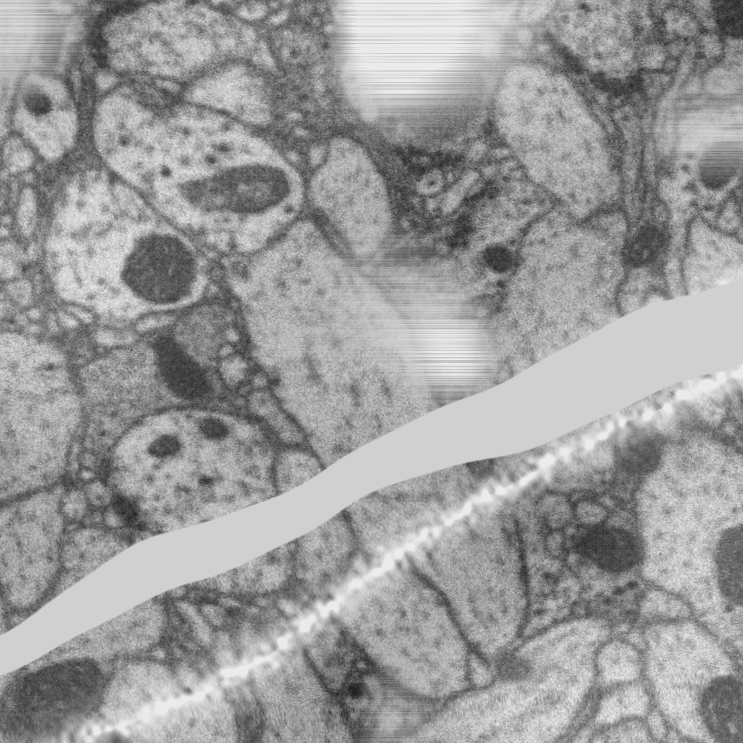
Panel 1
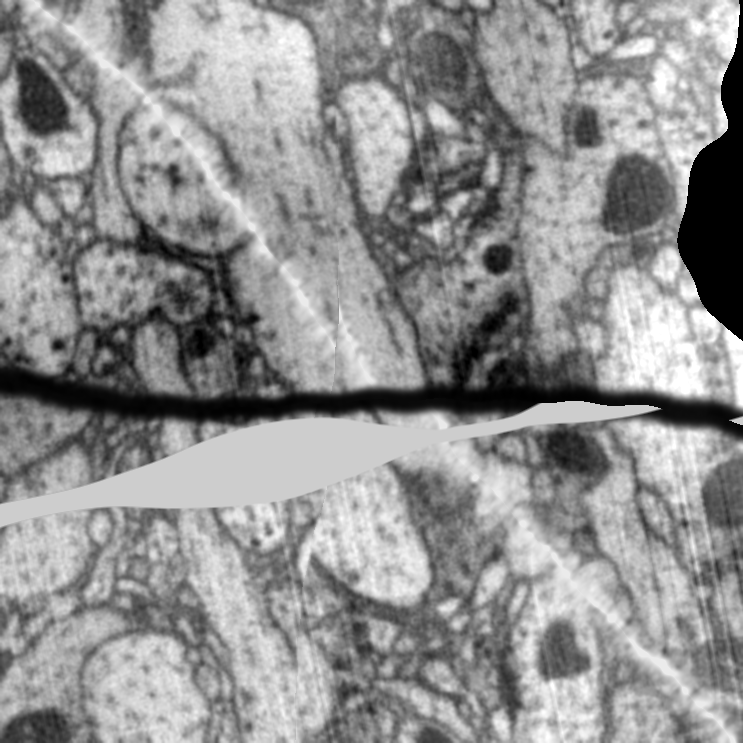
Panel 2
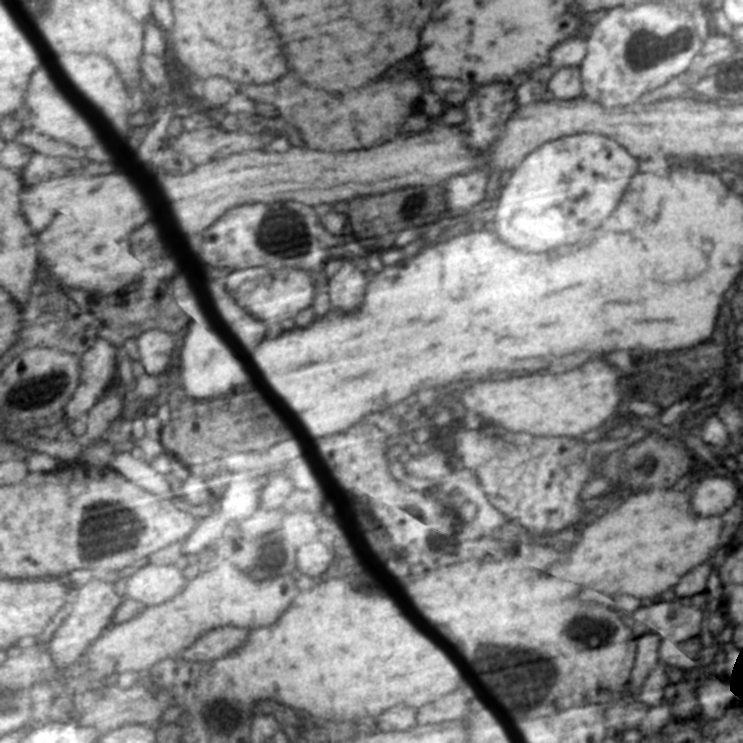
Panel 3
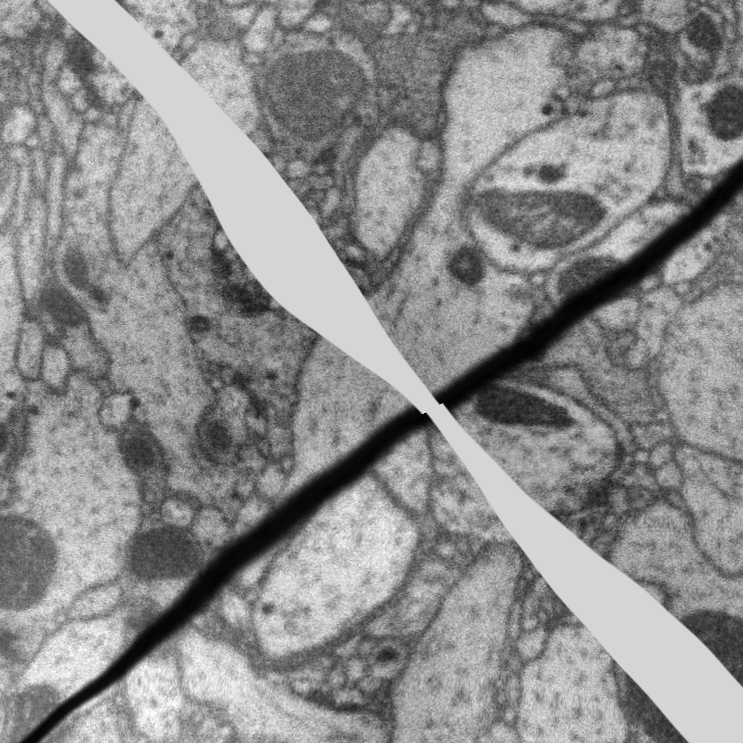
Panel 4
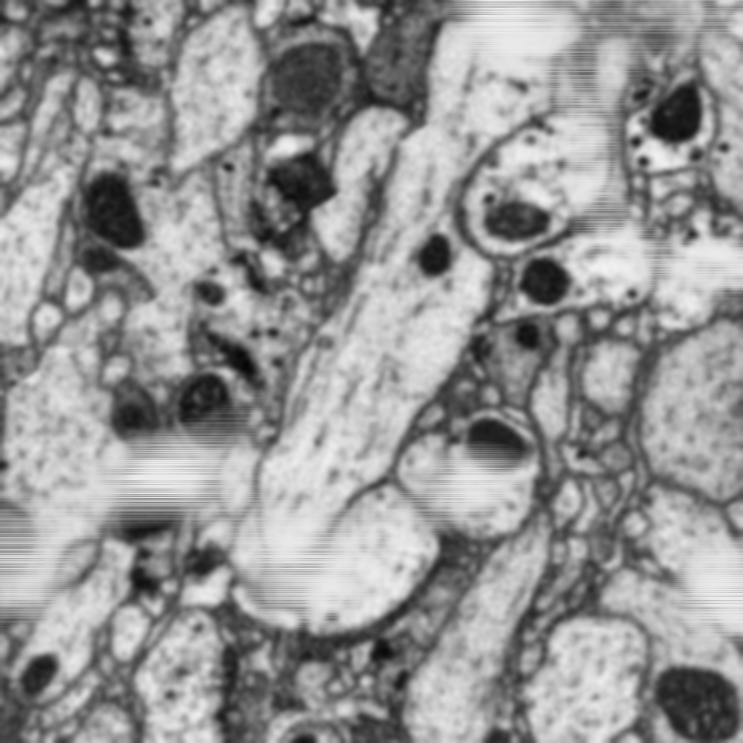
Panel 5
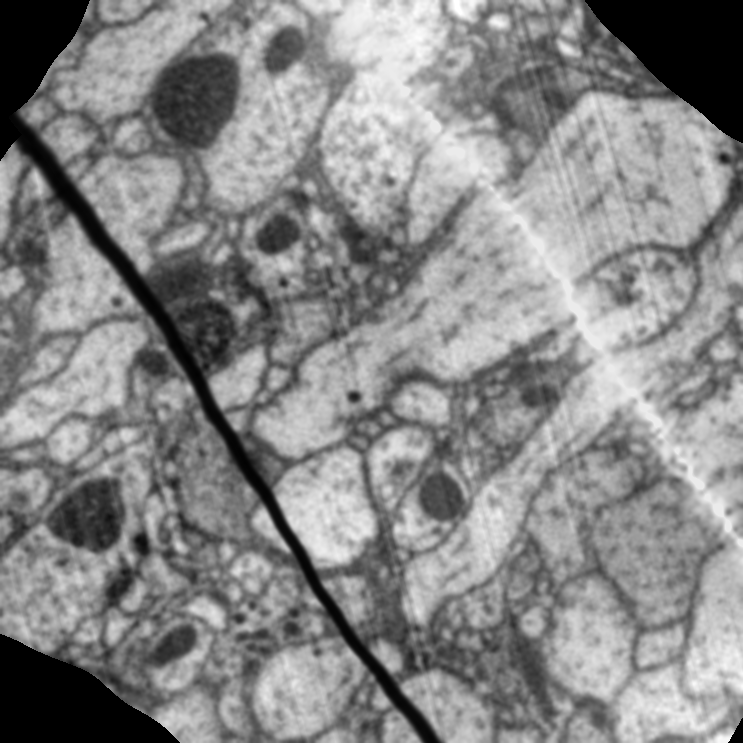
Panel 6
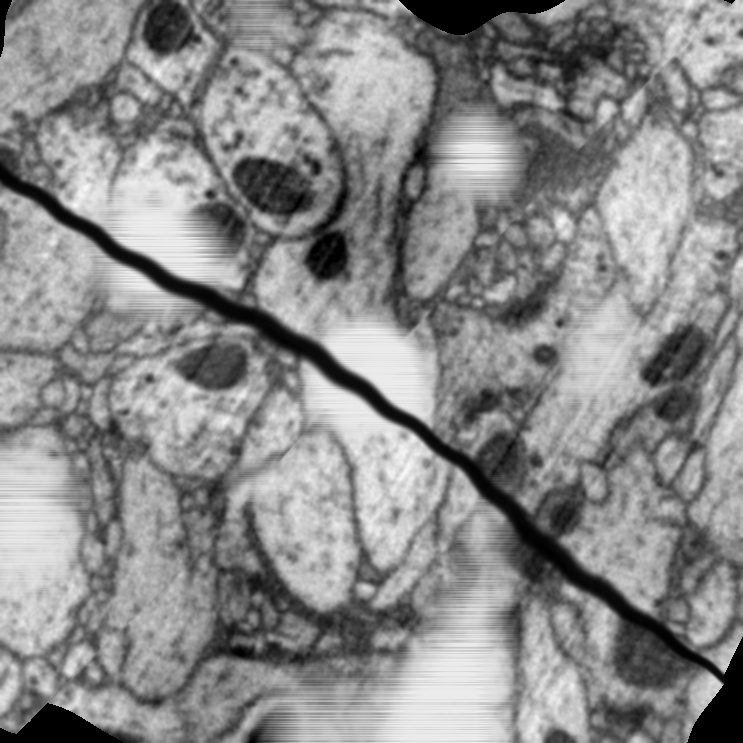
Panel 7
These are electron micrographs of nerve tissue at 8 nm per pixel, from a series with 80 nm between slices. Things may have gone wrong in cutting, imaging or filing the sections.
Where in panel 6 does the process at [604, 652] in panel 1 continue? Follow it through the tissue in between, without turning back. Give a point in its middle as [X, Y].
[65, 445]

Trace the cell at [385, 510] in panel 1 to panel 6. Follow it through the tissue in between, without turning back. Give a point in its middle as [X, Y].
[617, 171]

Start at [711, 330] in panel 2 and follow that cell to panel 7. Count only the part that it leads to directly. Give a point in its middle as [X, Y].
[689, 483]

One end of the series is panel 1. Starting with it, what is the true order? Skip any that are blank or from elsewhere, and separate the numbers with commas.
1, 4, 7, 5, 2, 3, 6

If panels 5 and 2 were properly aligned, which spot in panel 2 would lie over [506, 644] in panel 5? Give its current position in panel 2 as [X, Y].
[230, 661]

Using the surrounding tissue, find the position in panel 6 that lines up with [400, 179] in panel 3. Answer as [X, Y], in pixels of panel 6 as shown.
[547, 426]

